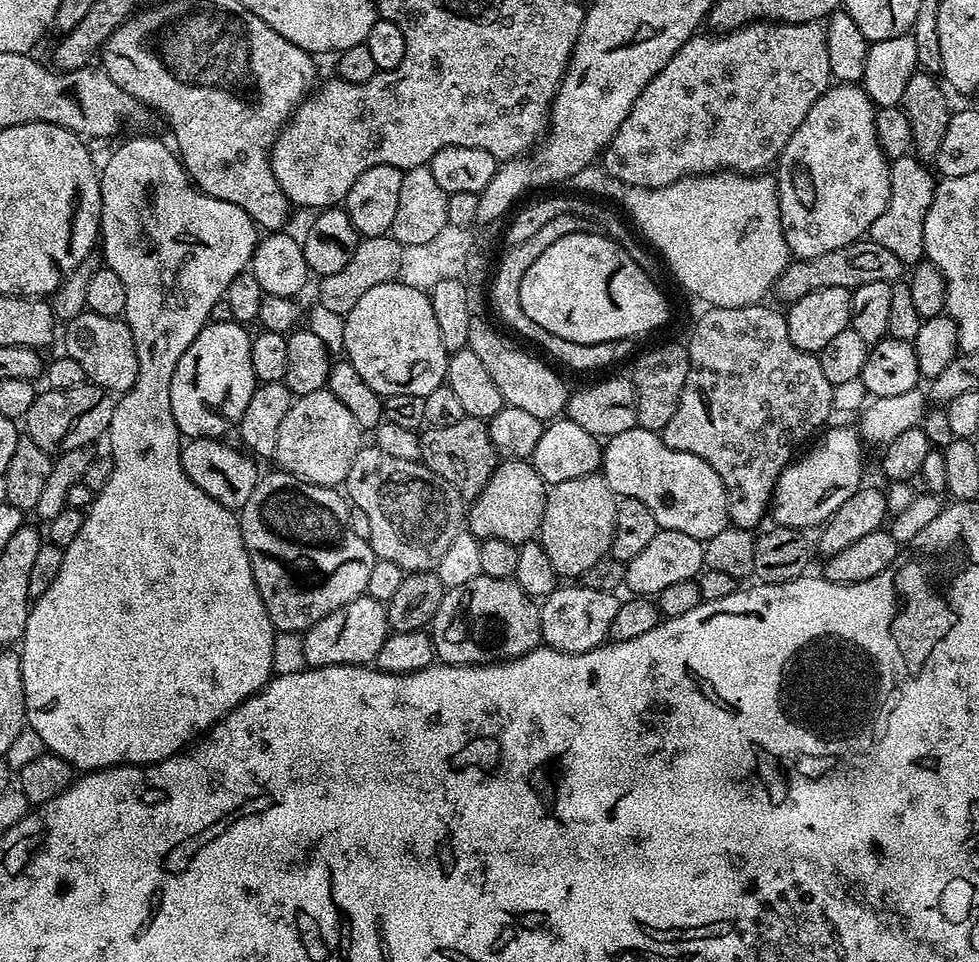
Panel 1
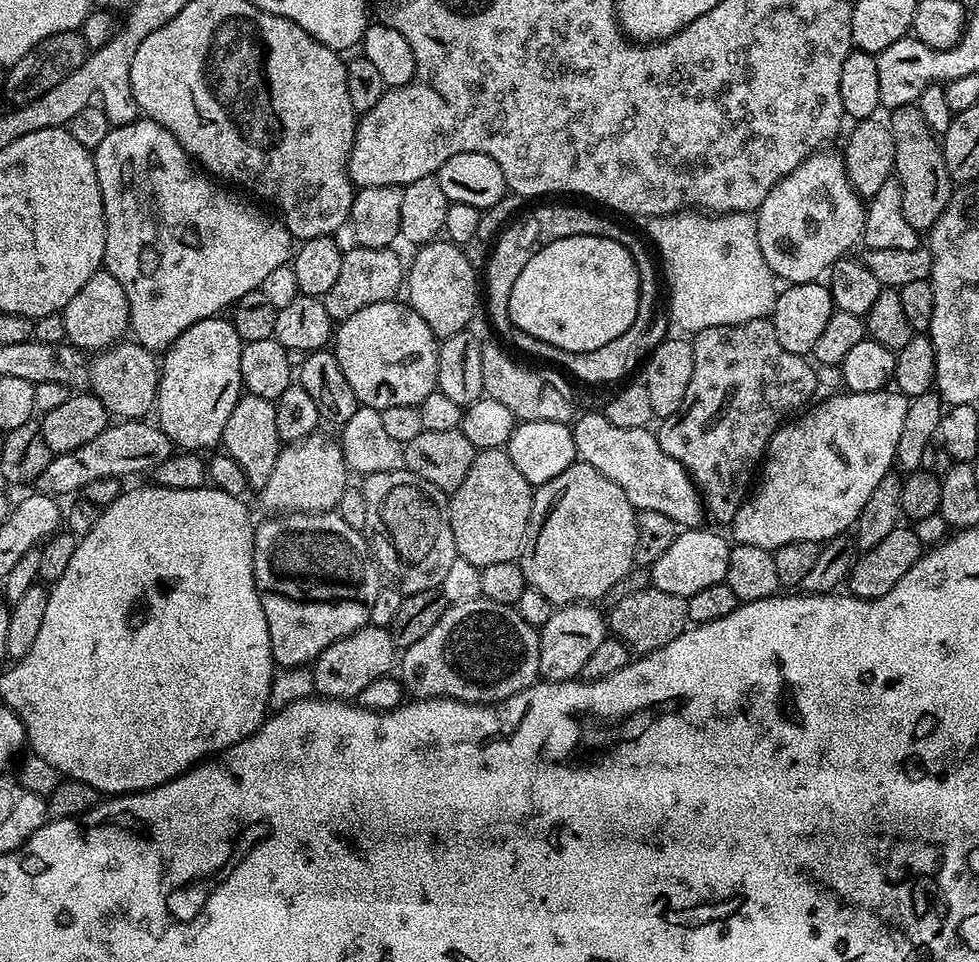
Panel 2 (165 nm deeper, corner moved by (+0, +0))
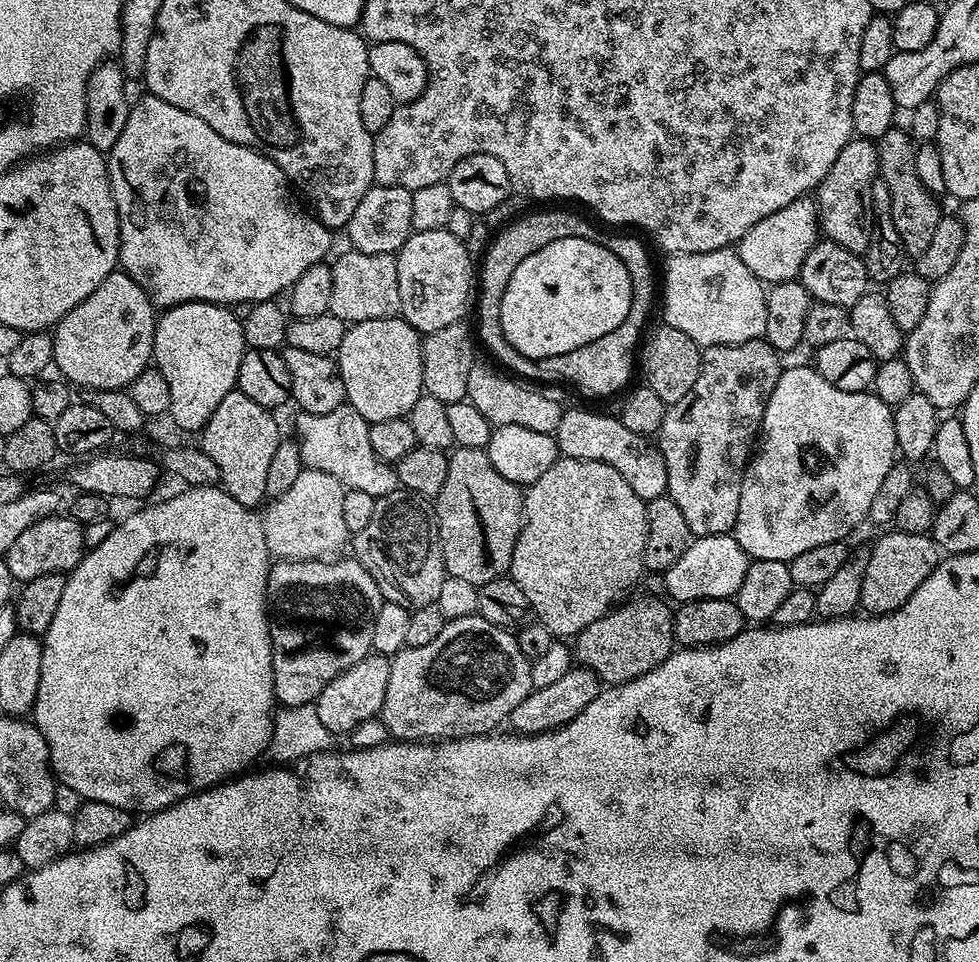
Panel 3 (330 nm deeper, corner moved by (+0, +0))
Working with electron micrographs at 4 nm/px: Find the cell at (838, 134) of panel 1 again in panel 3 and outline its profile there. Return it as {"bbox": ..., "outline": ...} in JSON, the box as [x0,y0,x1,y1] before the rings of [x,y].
{"bbox":[738,198,820,286],"outline":[[[801,198],[790,202],[790,206],[782,206],[782,210],[774,210],[774,214],[770,214],[770,218],[762,218],[758,226],[750,226],[739,242],[738,251],[746,270],[771,286],[799,277],[802,262],[806,262],[806,254],[810,254],[820,235],[815,199]]]}

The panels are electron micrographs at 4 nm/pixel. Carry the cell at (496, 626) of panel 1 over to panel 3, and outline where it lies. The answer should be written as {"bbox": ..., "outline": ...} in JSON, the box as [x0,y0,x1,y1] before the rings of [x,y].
{"bbox":[379,614,533,742],"outline":[[[479,614],[447,621],[442,634],[438,634],[438,638],[434,638],[434,642],[426,642],[426,646],[417,648],[405,646],[401,652],[391,657],[391,662],[390,683],[386,685],[386,698],[382,702],[379,719],[384,721],[384,725],[388,727],[389,737],[396,742],[435,742],[437,740],[461,740],[464,736],[489,735],[493,730],[499,729],[496,728],[499,724],[503,725],[507,721],[514,706],[518,706],[518,702],[526,699],[533,690],[532,666],[522,654],[522,650],[518,650],[515,635],[502,626],[494,626],[494,622],[486,622],[486,618],[482,618]]]}

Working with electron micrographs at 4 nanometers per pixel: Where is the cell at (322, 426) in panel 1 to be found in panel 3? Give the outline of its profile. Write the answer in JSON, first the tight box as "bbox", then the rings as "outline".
{"bbox":[262,468,350,560],"outline":[[[304,468],[291,487],[263,509],[262,519],[269,553],[281,560],[322,560],[335,557],[339,553],[336,551],[350,540],[346,521],[342,518],[345,491],[338,478],[322,474],[322,470]]]}

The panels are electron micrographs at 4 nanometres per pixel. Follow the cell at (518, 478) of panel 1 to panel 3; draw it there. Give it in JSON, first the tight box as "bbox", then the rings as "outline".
{"bbox":[434,449,524,586],"outline":[[[451,449],[446,482],[434,498],[434,511],[447,575],[477,586],[509,575],[514,546],[524,525],[524,492],[521,485],[494,470],[485,449]]]}

